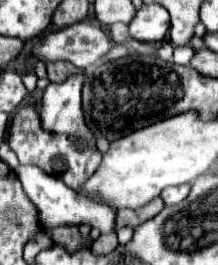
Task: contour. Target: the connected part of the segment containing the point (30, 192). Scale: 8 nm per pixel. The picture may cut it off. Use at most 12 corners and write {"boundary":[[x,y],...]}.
{"boundary":[[20,165],[44,227],[114,231],[114,209],[90,203],[40,167]]}

